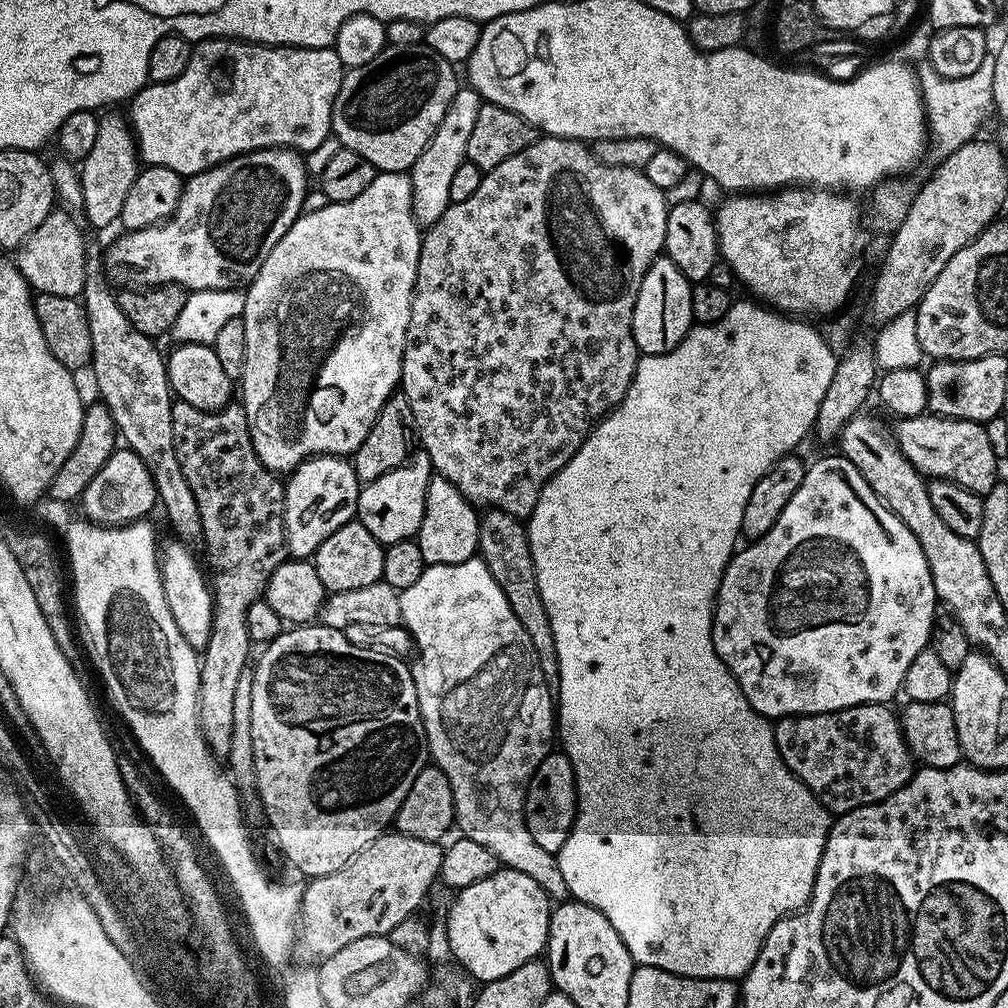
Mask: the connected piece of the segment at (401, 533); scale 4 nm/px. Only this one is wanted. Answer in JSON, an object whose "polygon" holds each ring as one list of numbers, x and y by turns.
{"polygon":[[423,450,411,453,407,464,374,478,374,482,363,485,360,489,355,519,360,521,380,544,385,546,394,542,411,540,419,533,422,518,426,510,426,490,433,478,432,463]]}

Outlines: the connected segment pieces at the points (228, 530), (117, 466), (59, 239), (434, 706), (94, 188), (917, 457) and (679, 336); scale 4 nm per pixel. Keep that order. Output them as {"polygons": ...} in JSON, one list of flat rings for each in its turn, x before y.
{"polygons":[[[176,402,172,405,172,421,174,422,174,454,178,454,178,466,182,466,182,474,186,474,186,482,190,482,190,490,194,492,194,502,198,504,198,514,202,520,202,534,204,535,202,549,204,548,205,554,208,555,206,568,210,573,210,587,212,590,212,633,210,634,210,642,202,649,200,662,200,685,198,686,200,729,204,735,204,741,208,743,208,748,212,751,213,756,226,758,230,754,230,742,234,738,234,689,238,686,238,678,242,678,242,674,249,667,248,651,253,651,254,648,250,634,246,630,246,610,253,602,263,597,264,588,268,584,270,574,286,559,286,545,284,543,285,481,277,473,271,472,266,466,262,466,262,462,252,445,243,403,233,402,217,412,207,412,206,410,198,410,189,404]],[[126,446,112,452,98,474,83,492,80,499,85,519,101,527,124,527,135,520,147,517,148,512,157,505,158,497,149,468,145,466,138,454]],[[54,210,30,234,18,249,18,267,26,278,33,293,45,292,60,296,79,297,84,291,84,283,88,277,88,253,90,245,84,241,84,232,76,225,71,211]],[[479,558,457,564,430,564,425,567,422,578,414,582,414,586,406,586,400,592,400,619,403,627,408,627,409,634,416,639,416,661,411,661,410,667,414,678,414,690,418,694,418,710,422,714,424,737,428,740,431,759,435,767,444,771,446,778,450,778,452,797,456,807,454,824,457,829,460,827,459,835,486,846,486,850,490,850,490,854,494,854,494,858,498,858,503,867,513,868,534,878,534,882,542,886,549,901,567,901,569,894,566,878,562,878,562,870,558,866,555,855,542,850,542,846,534,842,530,830,526,830,526,818,524,817,524,803,526,802,526,790,530,786,530,778,534,770,538,770,538,762,542,762,542,758,548,755,554,744,554,700,547,693,546,681,542,676,538,654,534,650,534,642,530,642,530,634,522,630,522,622,514,618,514,610,510,610,510,602,506,602,506,594,502,594,502,586,494,582,494,574,486,570,486,562]],[[116,110,105,111,103,115,99,117,100,125,94,146,79,165,84,199,82,215,96,228,108,228,119,221,126,194,130,194,130,186,134,186,138,171,136,138,129,117,119,116]],[[931,414,911,416,905,420,897,419,895,423,894,443,921,476,933,480,949,480,981,498,997,484,998,457,986,438,983,423]],[[667,255,657,256,650,270,646,270,646,278,642,278,642,286,634,302,632,333,637,353,660,356,679,346,680,341,687,336,688,329,694,324,690,310,691,293,692,284,682,274,682,270,678,270,678,266,674,266,674,262]]]}

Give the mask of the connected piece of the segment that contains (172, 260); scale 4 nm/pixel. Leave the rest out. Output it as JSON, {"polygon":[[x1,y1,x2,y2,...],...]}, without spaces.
{"polygon":[[263,148,247,152,241,156,230,158,221,164,215,164,212,168,207,168,205,172,199,172,196,176,187,177,184,185,184,192,180,196,178,206,170,219,163,224,151,224,148,228,140,228,137,232,125,231,124,236,120,236,105,251,102,256,102,271,113,285,131,286,136,290,154,288,162,284,181,284,189,292,201,292,209,288,210,290,230,290,231,288,240,290,252,283,252,279,258,274,262,262,266,262,266,254,274,250,274,246,290,230,290,226,302,215,304,196,310,191,308,184,308,172,304,169,305,157,301,153,293,152,291,148]]}

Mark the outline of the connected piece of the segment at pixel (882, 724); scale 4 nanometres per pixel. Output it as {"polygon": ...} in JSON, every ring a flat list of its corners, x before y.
{"polygon":[[859,704,826,714,782,716,774,724,778,754,796,778,823,800,829,813,843,814,884,800,910,782,914,771,912,751,904,740,897,713,890,709,888,704]]}

